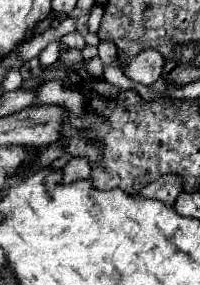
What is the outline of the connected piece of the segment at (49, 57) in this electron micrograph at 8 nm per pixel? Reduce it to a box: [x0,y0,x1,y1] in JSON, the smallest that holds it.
[39,41,61,65]

